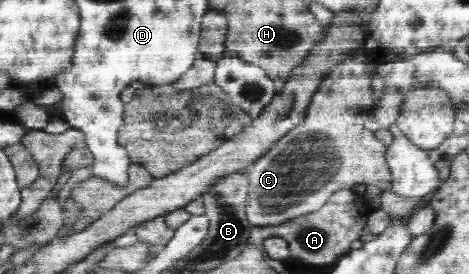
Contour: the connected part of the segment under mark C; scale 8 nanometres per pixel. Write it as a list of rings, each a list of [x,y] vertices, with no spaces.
[[[356,58],[346,59],[334,67],[314,95],[306,118],[282,137],[264,158],[247,168],[245,176],[248,177],[248,194],[245,213],[253,227],[279,225],[297,216],[314,212],[322,208],[333,192],[350,189],[355,184],[377,186],[386,192],[391,190],[391,172],[384,153],[387,146],[376,138],[374,131],[364,126],[377,98],[375,76],[374,65]]]

